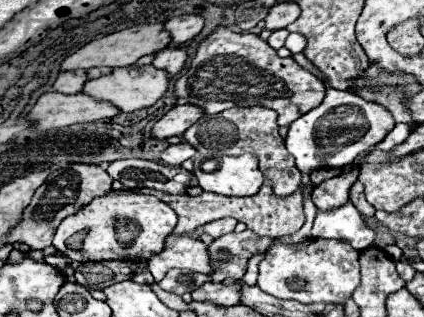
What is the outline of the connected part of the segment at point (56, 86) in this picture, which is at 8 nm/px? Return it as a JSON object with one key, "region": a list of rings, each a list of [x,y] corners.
{"region":[[[63,71],[53,83],[53,91],[57,93],[81,93],[83,85],[89,81],[85,71]]]}

